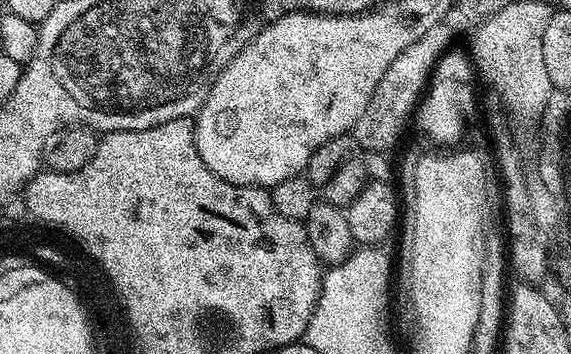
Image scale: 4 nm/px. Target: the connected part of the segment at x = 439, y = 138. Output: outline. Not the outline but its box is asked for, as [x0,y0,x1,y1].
[415,48,475,148]

